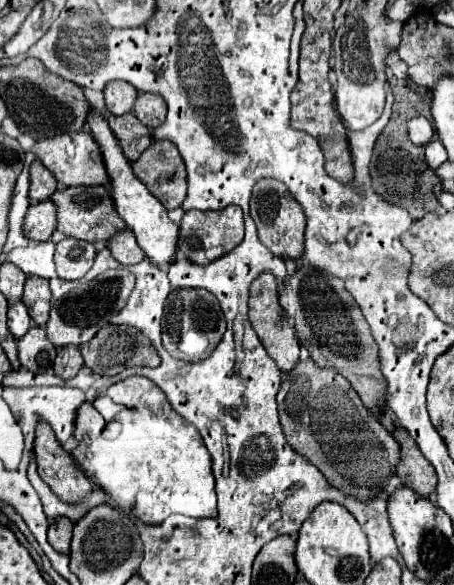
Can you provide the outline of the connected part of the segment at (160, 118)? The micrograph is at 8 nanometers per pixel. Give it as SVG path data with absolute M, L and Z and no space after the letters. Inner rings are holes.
M140 94L134 102L134 116L148 128L158 128L166 118L166 102L156 94Z

